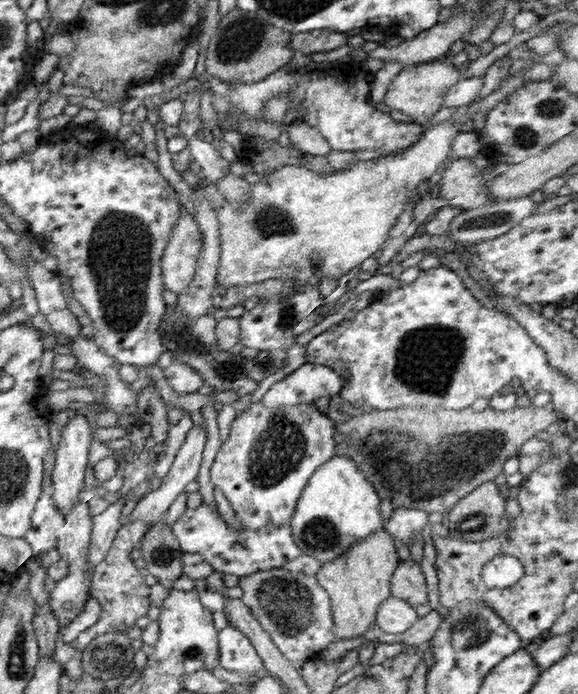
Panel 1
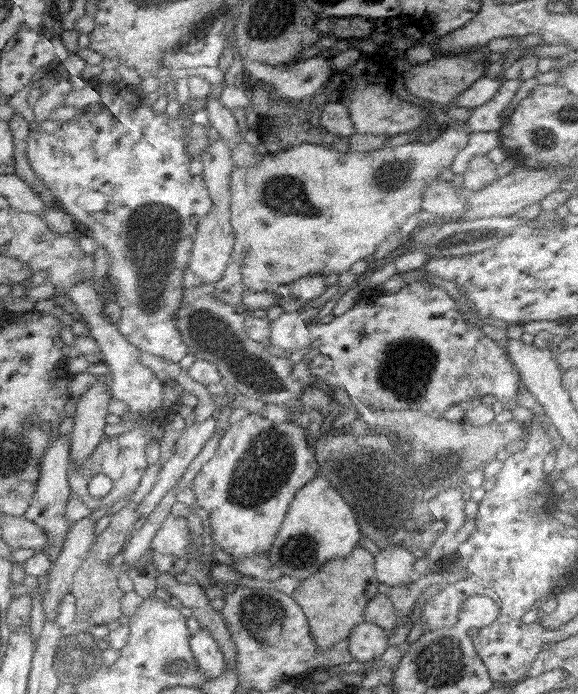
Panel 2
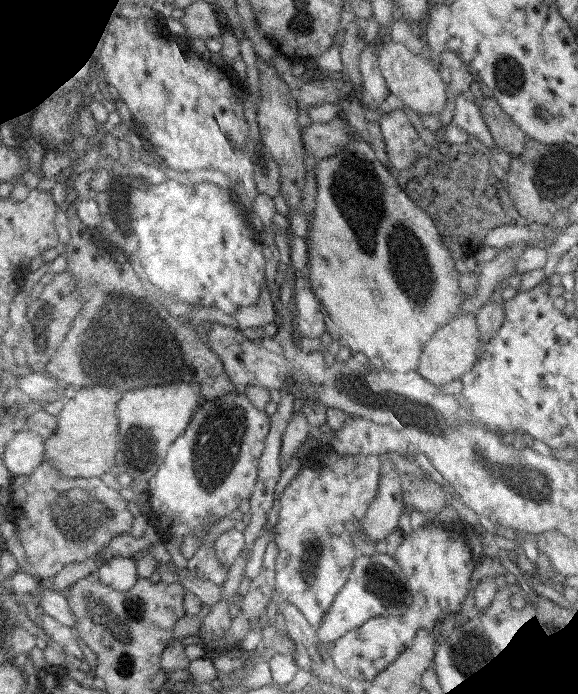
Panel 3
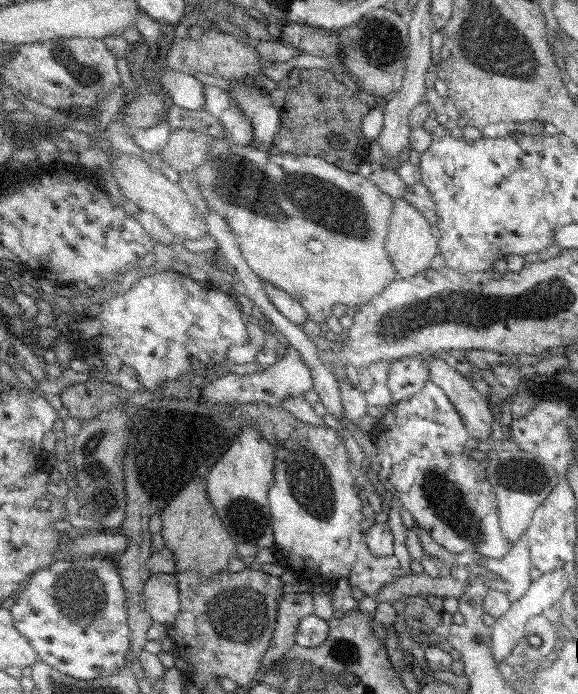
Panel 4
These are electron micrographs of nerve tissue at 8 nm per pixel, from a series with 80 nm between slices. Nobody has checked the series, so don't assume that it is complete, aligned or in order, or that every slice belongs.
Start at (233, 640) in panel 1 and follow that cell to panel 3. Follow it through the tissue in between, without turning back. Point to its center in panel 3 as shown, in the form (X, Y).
(118, 573)

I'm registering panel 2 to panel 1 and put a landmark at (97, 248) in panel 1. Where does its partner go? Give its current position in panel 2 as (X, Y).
(130, 235)

